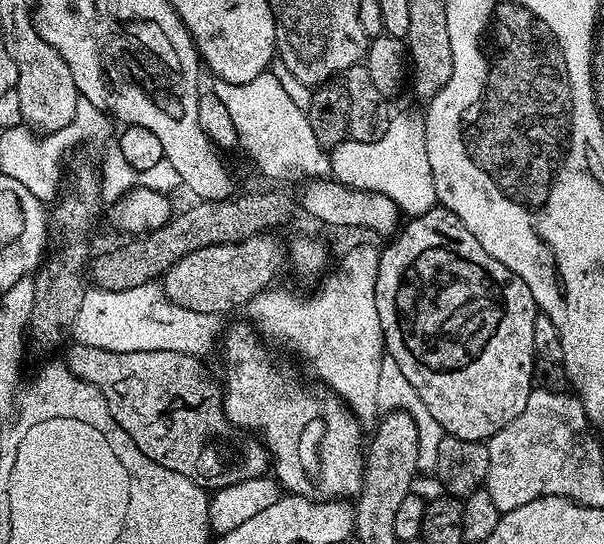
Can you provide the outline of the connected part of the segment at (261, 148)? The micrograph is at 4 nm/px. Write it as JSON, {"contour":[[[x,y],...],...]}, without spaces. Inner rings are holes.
{"contour":[[[272,70],[264,71],[259,77],[255,77],[252,83],[228,83],[217,79],[212,85],[211,91],[218,95],[228,110],[232,124],[235,125],[235,133],[240,150],[245,150],[253,158],[253,163],[269,179],[281,179],[288,171],[302,171],[309,179],[321,179],[328,176],[331,171],[329,151],[315,141],[315,133],[311,129],[306,108],[301,107],[293,100],[293,95],[281,84],[281,79],[273,75]]]}

